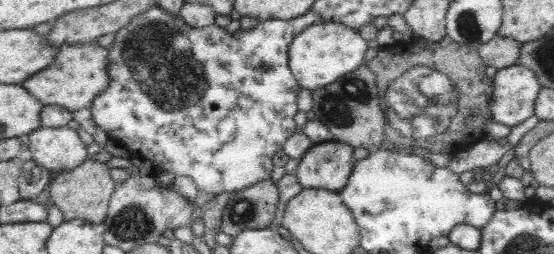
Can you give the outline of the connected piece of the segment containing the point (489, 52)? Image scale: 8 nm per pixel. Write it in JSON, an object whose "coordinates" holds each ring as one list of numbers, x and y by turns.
{"coordinates":[[497,34,489,42,476,47,486,66,502,69,515,65,520,55,520,45,511,37]]}

